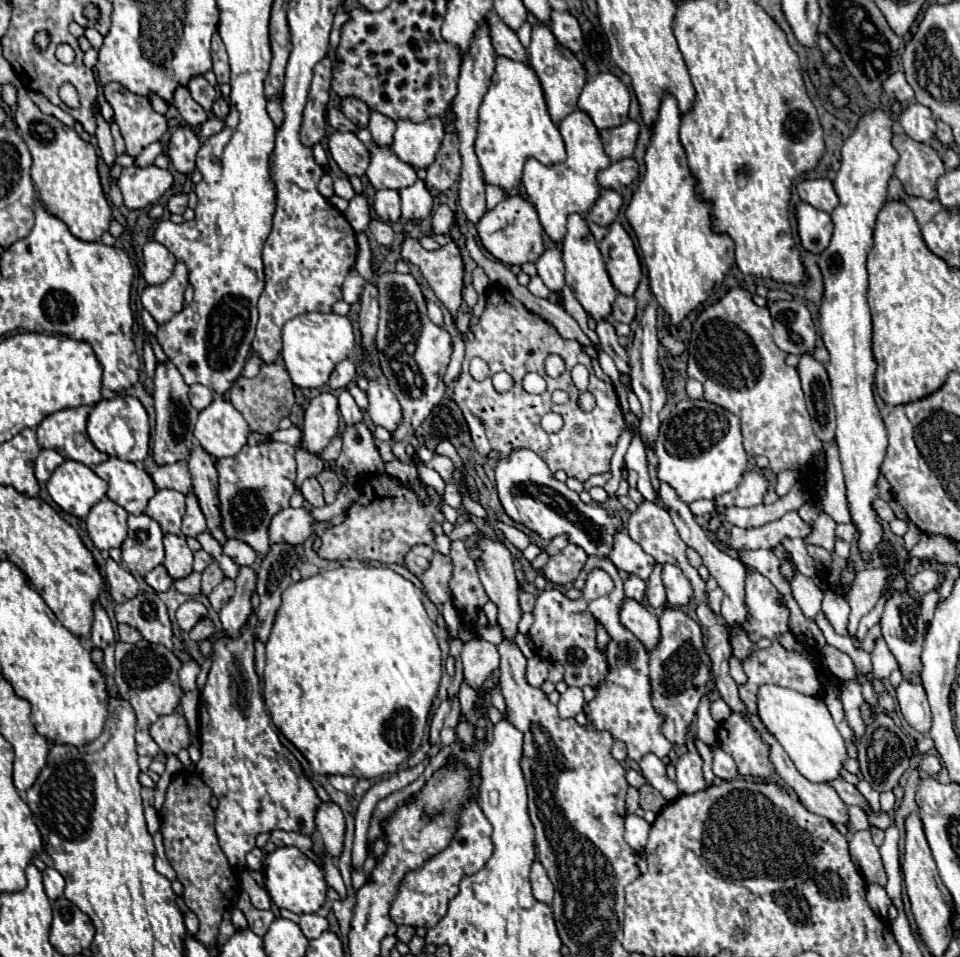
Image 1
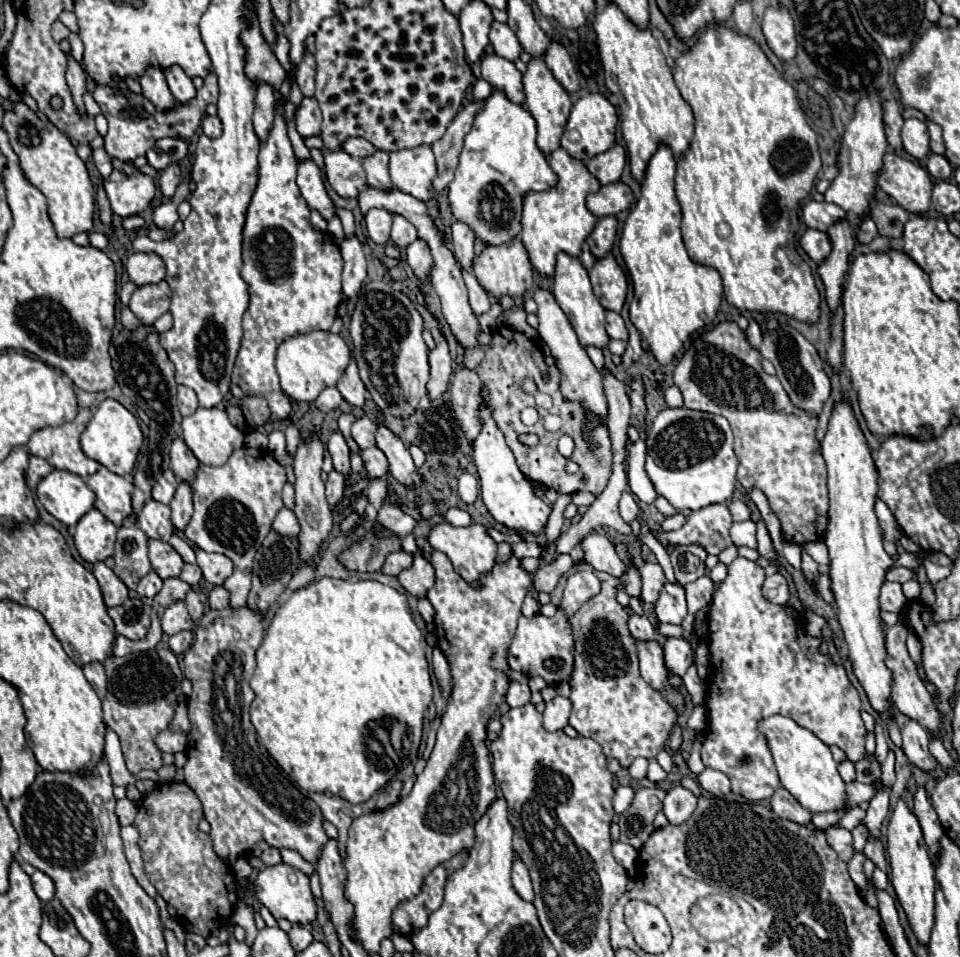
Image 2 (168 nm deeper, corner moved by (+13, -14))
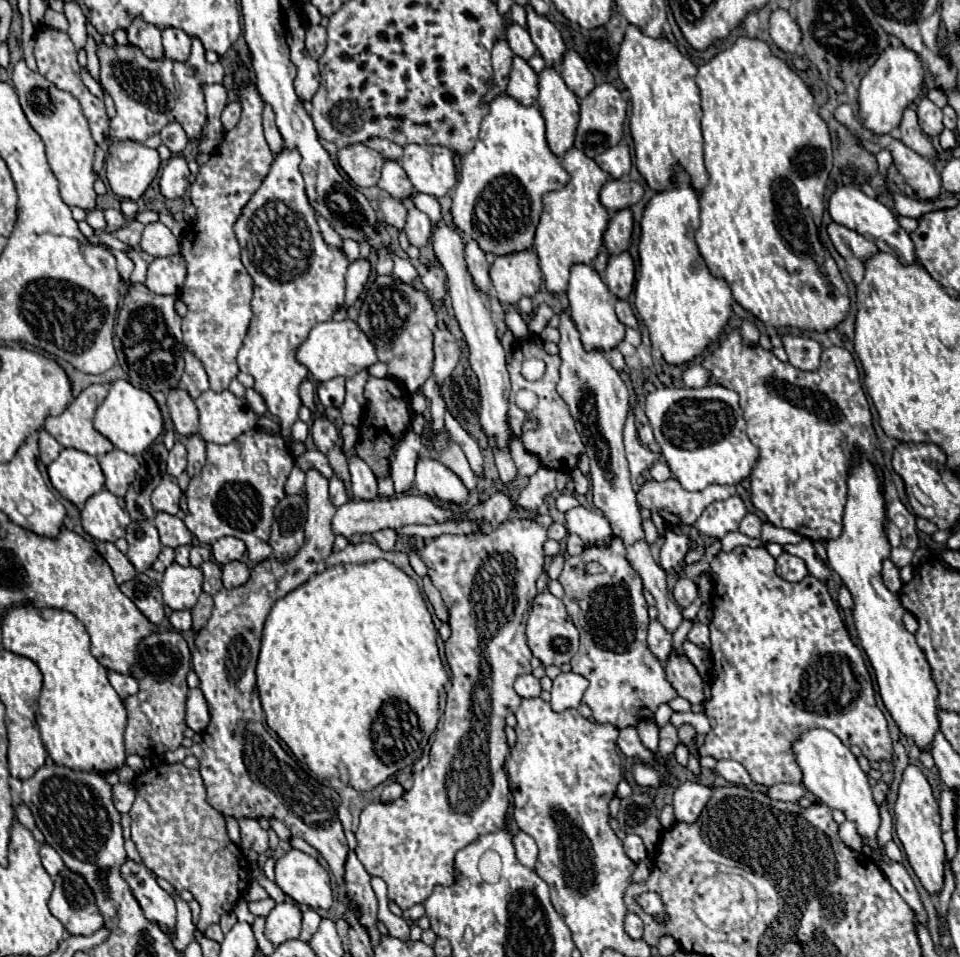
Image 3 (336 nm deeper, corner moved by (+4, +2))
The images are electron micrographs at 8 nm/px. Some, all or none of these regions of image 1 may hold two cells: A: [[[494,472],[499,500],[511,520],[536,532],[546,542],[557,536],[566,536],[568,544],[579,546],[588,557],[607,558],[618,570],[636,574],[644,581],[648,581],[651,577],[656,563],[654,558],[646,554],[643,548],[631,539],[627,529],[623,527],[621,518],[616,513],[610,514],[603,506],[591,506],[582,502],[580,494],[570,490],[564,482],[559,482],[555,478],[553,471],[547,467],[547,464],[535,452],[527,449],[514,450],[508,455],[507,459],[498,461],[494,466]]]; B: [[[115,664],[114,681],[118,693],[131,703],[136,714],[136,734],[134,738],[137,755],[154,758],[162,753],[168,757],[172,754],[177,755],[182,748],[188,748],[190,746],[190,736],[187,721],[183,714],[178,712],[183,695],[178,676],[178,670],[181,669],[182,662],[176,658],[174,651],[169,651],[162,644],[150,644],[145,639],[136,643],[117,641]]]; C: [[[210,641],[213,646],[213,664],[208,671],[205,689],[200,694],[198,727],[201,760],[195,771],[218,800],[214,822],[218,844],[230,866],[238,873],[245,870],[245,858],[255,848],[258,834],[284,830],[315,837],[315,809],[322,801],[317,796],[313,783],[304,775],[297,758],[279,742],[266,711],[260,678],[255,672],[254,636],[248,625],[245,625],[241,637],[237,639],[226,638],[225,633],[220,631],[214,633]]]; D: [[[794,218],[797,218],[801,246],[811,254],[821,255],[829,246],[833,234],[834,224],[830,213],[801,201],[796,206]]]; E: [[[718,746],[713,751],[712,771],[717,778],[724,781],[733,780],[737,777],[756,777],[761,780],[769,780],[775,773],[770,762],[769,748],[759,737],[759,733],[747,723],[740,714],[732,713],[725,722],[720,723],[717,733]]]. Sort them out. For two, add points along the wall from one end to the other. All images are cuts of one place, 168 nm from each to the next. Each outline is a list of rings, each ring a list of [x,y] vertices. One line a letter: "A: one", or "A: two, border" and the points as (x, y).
A: two, border (624, 528), (614, 536), (613, 547), (608, 554), (608, 558)
B: two, border (177, 711), (160, 716), (149, 727), (149, 735), (161, 752)
C: one
D: one
E: two, border (717, 747), (720, 747), (732, 757), (740, 776)

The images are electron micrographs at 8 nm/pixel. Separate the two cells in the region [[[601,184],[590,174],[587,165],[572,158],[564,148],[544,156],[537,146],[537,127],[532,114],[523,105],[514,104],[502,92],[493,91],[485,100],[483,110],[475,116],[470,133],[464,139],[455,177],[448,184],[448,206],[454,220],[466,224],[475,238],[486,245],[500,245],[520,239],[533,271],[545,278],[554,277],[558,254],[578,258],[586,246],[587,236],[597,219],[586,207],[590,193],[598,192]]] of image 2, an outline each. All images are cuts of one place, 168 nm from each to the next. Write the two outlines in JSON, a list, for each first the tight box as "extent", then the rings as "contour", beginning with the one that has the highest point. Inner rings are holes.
[{"extent":[448,91,558,245],"contour":[[[493,91],[485,100],[483,110],[475,116],[470,133],[464,139],[455,177],[448,184],[448,206],[454,220],[466,224],[475,238],[486,245],[500,245],[517,239],[522,231],[523,200],[529,192],[555,188],[558,176],[550,168],[547,156],[537,146],[537,127],[532,114],[523,105],[514,104],[502,92]]]},{"extent":[518,148,601,278],"contour":[[[564,148],[554,150],[547,160],[558,176],[558,184],[548,191],[527,194],[523,200],[522,231],[518,237],[528,252],[533,271],[545,278],[554,277],[558,254],[568,254],[574,258],[581,255],[587,236],[597,223],[594,214],[586,207],[586,198],[601,187],[587,165],[569,156]]]}]

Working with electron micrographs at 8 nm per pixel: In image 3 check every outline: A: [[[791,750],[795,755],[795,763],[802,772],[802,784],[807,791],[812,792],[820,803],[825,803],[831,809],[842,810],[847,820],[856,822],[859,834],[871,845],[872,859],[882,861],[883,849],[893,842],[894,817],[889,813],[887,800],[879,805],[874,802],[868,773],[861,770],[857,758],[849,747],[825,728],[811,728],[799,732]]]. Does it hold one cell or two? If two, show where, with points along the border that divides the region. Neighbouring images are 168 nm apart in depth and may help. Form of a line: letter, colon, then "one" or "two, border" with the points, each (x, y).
A: two, border (879, 805), (880, 823), (875, 838), (877, 840), (876, 845), (882, 850)

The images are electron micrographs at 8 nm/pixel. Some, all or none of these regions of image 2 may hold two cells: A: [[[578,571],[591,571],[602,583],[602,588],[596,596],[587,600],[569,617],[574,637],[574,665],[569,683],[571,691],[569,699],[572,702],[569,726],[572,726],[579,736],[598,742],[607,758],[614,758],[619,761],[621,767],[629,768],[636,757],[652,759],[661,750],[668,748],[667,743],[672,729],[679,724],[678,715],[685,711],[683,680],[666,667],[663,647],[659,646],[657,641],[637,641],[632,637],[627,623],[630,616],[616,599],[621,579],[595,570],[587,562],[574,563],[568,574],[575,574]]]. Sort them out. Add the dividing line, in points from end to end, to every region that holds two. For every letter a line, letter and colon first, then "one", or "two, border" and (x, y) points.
A: two, border (636, 640), (638, 669), (641, 677), (663, 698), (677, 715)

